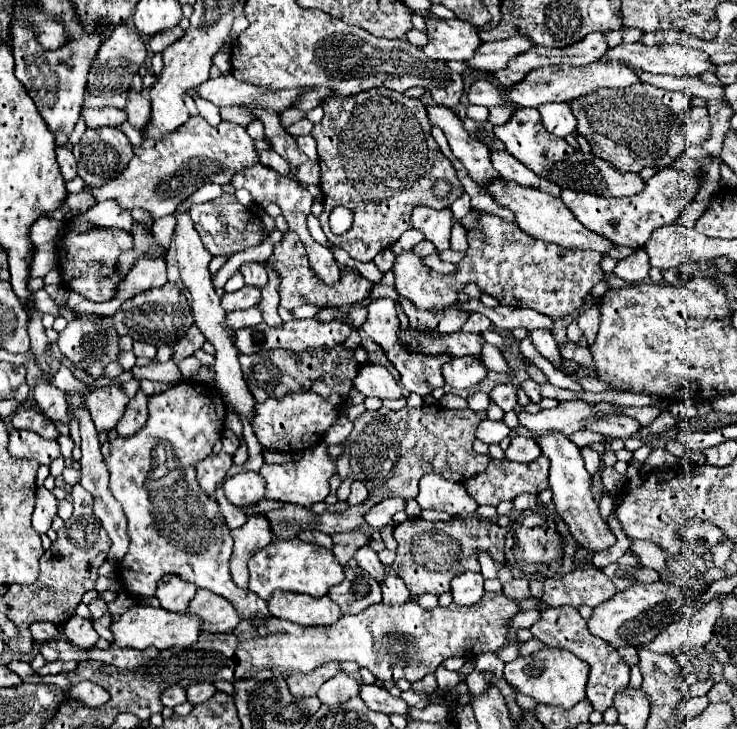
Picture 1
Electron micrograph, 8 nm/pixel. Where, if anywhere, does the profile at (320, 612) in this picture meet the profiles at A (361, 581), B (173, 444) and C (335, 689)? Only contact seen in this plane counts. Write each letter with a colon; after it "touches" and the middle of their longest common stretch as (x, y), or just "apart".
A: touches (335, 604)
B: touches (267, 609)
C: apart

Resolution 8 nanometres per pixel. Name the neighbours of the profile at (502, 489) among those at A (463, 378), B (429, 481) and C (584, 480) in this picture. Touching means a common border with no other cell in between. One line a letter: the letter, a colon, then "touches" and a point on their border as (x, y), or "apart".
A: apart
B: touches (470, 495)
C: touches (548, 468)

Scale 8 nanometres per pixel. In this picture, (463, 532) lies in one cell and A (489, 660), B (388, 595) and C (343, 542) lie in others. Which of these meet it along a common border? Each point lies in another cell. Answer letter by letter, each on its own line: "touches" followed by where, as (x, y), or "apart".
A: apart
B: touches (403, 582)
C: apart

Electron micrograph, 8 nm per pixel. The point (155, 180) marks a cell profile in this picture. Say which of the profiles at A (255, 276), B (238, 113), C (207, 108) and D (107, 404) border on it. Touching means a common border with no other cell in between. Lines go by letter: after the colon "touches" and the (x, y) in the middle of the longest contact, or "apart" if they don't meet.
A: apart
B: touches (234, 122)
C: touches (208, 122)
D: apart

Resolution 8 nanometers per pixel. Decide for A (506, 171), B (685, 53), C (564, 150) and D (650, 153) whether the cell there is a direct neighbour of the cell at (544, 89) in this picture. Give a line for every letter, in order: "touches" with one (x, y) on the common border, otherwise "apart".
A: apart
B: touches (610, 62)
C: touches (528, 106)
D: touches (602, 88)

